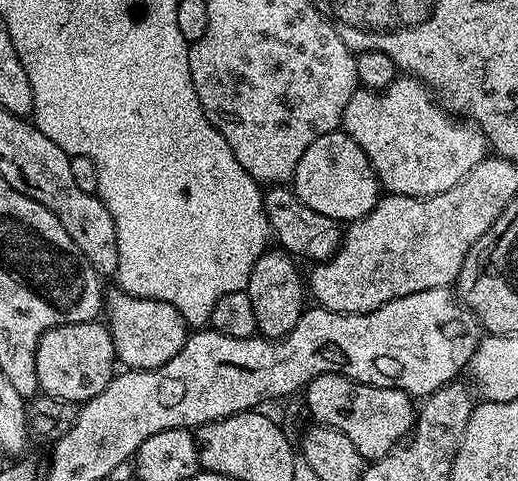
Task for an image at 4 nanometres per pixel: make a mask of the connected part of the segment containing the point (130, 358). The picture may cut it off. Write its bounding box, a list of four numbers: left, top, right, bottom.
[103,289,187,371]

